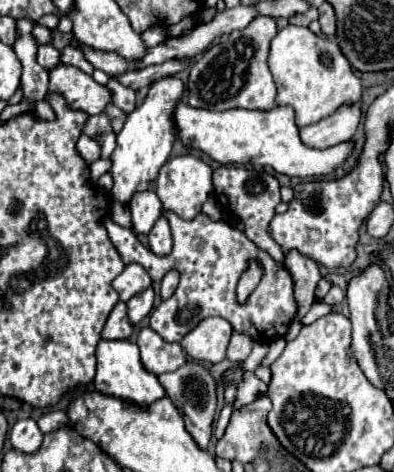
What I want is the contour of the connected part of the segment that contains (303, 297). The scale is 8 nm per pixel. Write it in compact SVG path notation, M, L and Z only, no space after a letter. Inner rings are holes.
M291 250L285 258L285 268L293 278L293 298L297 302L297 314L293 320L301 320L315 302L313 292L317 282L321 280L319 266L311 258L299 254L297 250Z

